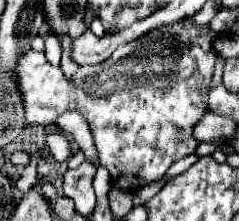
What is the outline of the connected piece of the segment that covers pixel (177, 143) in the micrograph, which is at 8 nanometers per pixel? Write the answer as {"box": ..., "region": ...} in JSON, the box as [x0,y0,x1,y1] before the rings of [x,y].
{"box":[16,19,220,191],"region":[[[180,19],[174,25],[158,27],[132,43],[120,45],[104,63],[80,67],[72,83],[64,79],[60,67],[52,67],[46,61],[44,53],[28,51],[22,55],[22,63],[16,65],[16,85],[26,121],[30,125],[46,125],[52,123],[64,109],[78,109],[92,129],[100,163],[110,171],[112,183],[128,191],[148,185],[160,179],[174,161],[194,153],[198,147],[192,137],[192,127],[208,113],[208,83],[218,59],[218,53],[214,51],[214,41],[218,37],[220,33],[212,31],[210,25],[196,25],[192,19]]]}

